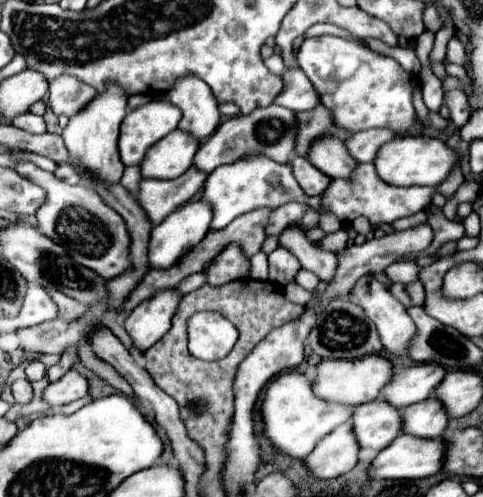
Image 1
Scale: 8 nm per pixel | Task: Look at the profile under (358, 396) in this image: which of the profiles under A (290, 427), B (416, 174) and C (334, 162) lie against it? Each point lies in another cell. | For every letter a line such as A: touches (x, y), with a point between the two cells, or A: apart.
A: touches (326, 400)
B: apart
C: apart

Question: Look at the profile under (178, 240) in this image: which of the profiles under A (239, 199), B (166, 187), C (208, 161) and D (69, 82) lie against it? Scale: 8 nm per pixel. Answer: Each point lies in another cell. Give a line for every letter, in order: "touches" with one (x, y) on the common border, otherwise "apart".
A: touches (210, 209)
B: touches (172, 212)
C: apart
D: apart

